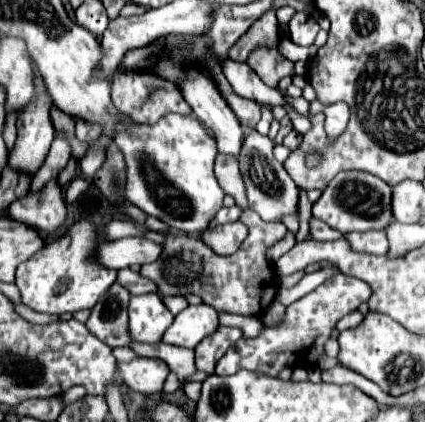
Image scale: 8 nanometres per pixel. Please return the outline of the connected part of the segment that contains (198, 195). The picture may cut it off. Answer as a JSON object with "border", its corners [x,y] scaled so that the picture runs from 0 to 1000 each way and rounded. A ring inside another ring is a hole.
{"border":[[[393,270],[365,299],[318,294],[308,313],[313,318],[280,318],[280,327],[271,327],[299,384],[299,474],[407,545],[435,555],[478,550],[487,526],[496,526],[525,488],[529,464],[501,412],[511,370],[506,332],[449,270]]]}

